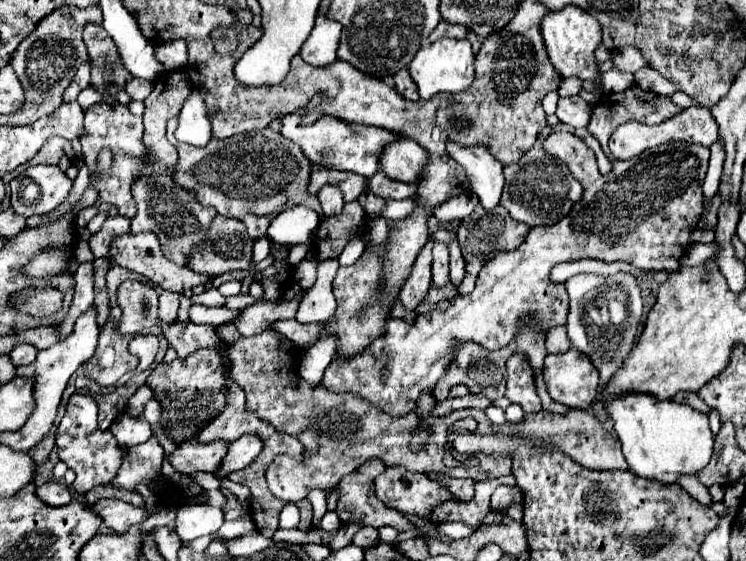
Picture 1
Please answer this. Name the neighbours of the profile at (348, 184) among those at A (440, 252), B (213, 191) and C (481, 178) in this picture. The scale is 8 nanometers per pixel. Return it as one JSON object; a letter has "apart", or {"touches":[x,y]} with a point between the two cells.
{"A":"apart","B":{"touches":[308,185]},"C":"apart"}

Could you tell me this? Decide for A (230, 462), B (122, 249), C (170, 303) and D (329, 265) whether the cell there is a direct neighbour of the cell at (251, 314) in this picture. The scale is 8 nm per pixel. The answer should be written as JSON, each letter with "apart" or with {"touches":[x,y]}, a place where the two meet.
{"A":"apart","B":"apart","C":"apart","D":{"touches":[298,305]}}

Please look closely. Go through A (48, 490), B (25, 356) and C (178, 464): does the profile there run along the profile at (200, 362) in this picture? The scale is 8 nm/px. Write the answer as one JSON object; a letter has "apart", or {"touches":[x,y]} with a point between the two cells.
{"A":"apart","B":"apart","C":{"touches":[188,442]}}

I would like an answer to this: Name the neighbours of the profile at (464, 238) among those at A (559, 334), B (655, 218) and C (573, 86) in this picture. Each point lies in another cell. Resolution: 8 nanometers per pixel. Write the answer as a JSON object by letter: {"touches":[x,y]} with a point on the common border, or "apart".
{"A":"apart","B":{"touches":[489,258]},"C":"apart"}

